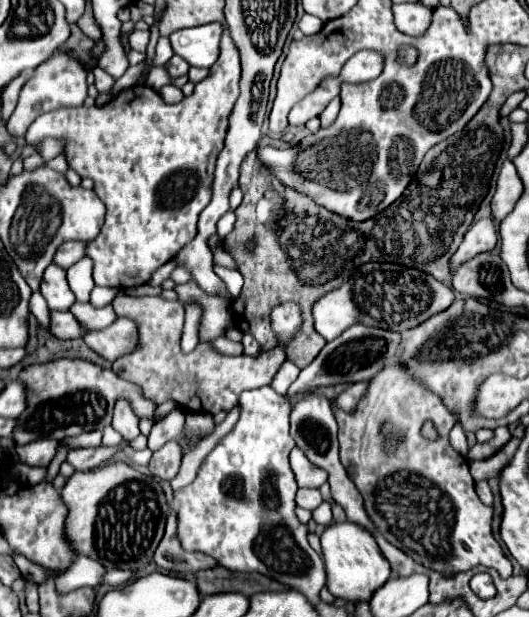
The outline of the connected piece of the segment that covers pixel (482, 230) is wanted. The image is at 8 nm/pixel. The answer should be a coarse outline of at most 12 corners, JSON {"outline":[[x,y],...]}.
{"outline":[[479,219],[465,233],[453,267],[499,243],[495,219]]}

